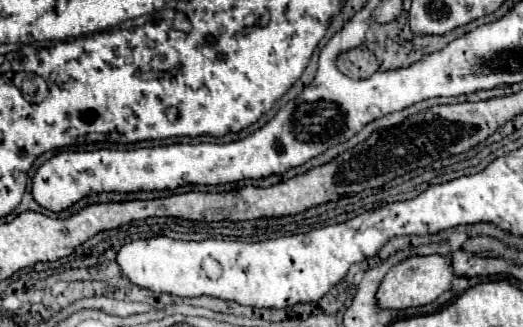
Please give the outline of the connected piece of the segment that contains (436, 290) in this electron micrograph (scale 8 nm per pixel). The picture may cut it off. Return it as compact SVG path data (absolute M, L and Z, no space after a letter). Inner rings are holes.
M411 255L403 259L399 265L395 265L383 279L377 299L381 307L389 309L405 309L405 307L419 307L435 301L439 295L451 289L451 283L455 279L453 261L445 255Z

